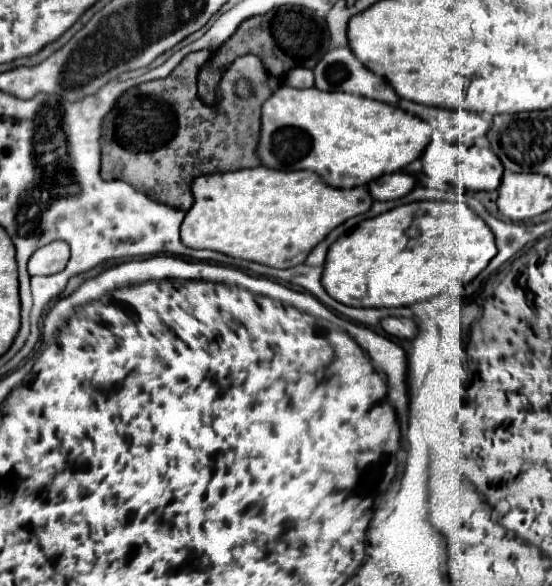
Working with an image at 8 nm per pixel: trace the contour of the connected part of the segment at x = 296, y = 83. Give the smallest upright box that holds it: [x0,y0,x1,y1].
[285,70,313,88]

